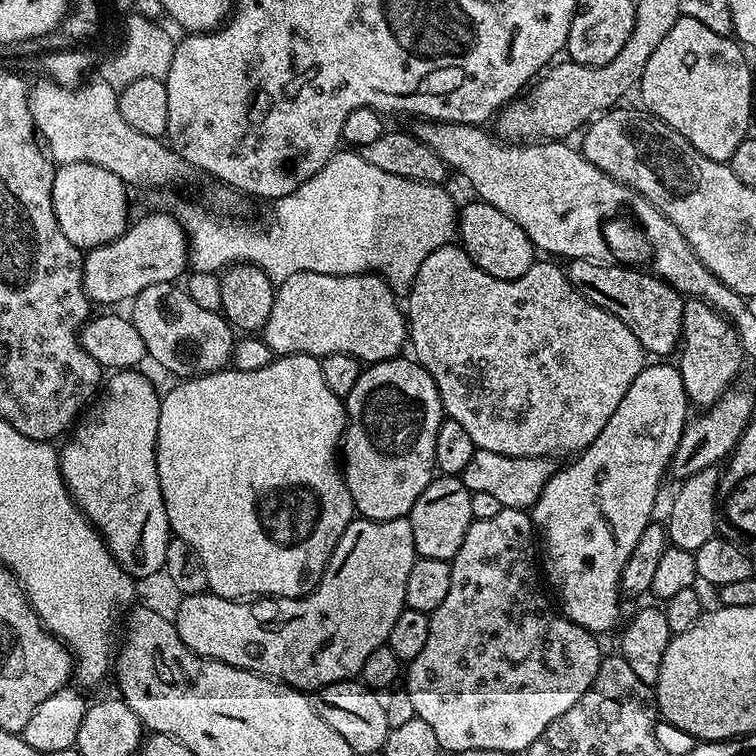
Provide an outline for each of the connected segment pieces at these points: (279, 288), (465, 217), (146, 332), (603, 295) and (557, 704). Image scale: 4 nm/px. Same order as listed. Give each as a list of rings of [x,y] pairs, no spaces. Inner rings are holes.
[[[299,272],[298,274],[290,274],[290,278],[279,281],[275,285],[276,297],[268,311],[268,318],[264,322],[262,329],[262,339],[266,346],[276,356],[293,356],[294,354],[306,354],[307,356],[322,357],[330,354],[350,354],[354,358],[358,358],[365,365],[377,364],[379,360],[395,360],[401,355],[400,352],[405,351],[406,341],[408,340],[408,322],[406,319],[405,309],[398,301],[397,293],[392,291],[392,287],[385,282],[382,276],[375,274],[361,274],[359,276],[331,276],[330,274],[314,274],[313,272]]]
[[[473,199],[473,204],[468,204],[458,212],[458,240],[466,250],[466,254],[486,274],[503,280],[517,280],[530,270],[530,266],[537,259],[537,249],[532,247],[530,238],[502,210],[485,204],[483,200]]]
[[[175,283],[146,286],[130,302],[130,319],[145,342],[147,355],[176,378],[205,376],[229,367],[233,359],[234,329],[220,312],[202,310],[183,287]]]
[[[573,260],[567,265],[566,271],[568,273],[568,281],[576,288],[579,288],[580,293],[587,300],[594,302],[594,306],[614,314],[614,318],[618,318],[623,322],[626,330],[630,330],[630,334],[634,334],[634,338],[638,338],[638,342],[644,348],[645,353],[652,355],[653,352],[656,355],[653,357],[668,358],[671,357],[668,356],[671,352],[673,355],[677,351],[678,345],[682,340],[680,327],[682,326],[685,297],[668,285],[667,280],[660,279],[659,276],[648,270],[637,270],[632,266],[598,264],[594,260]]]
[[[501,508],[494,518],[482,518],[473,520],[472,524],[466,530],[466,538],[462,538],[462,546],[458,554],[450,562],[452,573],[450,574],[450,591],[446,594],[442,606],[434,610],[428,618],[430,622],[430,635],[426,638],[426,647],[422,649],[422,654],[414,658],[407,665],[406,680],[408,684],[406,691],[410,694],[410,699],[414,701],[414,710],[422,722],[433,728],[434,735],[438,738],[441,749],[445,753],[452,752],[458,754],[462,750],[496,750],[508,751],[511,754],[527,753],[528,747],[554,722],[554,718],[562,718],[586,690],[596,681],[596,675],[600,669],[602,651],[596,645],[597,637],[593,633],[587,632],[582,626],[578,626],[567,616],[552,609],[552,604],[548,601],[548,596],[544,593],[545,585],[542,583],[542,572],[536,569],[536,548],[532,545],[532,532],[534,536],[534,521],[527,511],[519,508]]]

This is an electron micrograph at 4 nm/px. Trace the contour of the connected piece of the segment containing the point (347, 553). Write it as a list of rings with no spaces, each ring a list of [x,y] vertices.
[[[354,518],[348,523],[346,530],[336,543],[336,549],[332,552],[328,569],[324,571],[320,583],[308,595],[299,598],[252,598],[245,602],[244,600],[227,600],[221,596],[213,596],[211,592],[206,591],[201,596],[183,597],[179,601],[181,603],[180,609],[177,610],[176,616],[174,615],[174,623],[182,642],[186,642],[186,646],[191,652],[197,652],[200,656],[207,656],[210,660],[226,662],[230,666],[241,668],[247,672],[258,672],[261,676],[267,676],[297,690],[309,690],[308,688],[319,690],[339,680],[351,680],[359,677],[366,658],[370,658],[370,654],[374,654],[374,650],[387,645],[390,630],[398,619],[398,614],[402,614],[402,610],[406,606],[404,602],[406,598],[406,578],[410,578],[410,570],[417,559],[416,547],[414,546],[414,530],[406,518],[402,520]]]

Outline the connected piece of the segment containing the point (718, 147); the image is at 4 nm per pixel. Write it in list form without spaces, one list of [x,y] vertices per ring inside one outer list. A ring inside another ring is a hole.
[[[679,16],[670,26],[666,38],[650,54],[650,62],[646,62],[646,70],[638,85],[640,100],[645,109],[656,119],[670,125],[694,150],[698,150],[706,158],[721,162],[731,161],[734,150],[749,135],[748,123],[752,120],[752,72],[748,69],[748,60],[744,57],[745,49],[735,39],[714,34],[698,22],[698,18]]]

